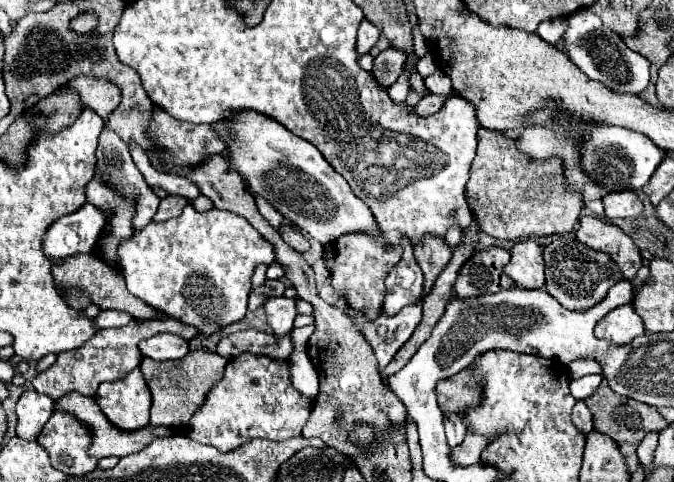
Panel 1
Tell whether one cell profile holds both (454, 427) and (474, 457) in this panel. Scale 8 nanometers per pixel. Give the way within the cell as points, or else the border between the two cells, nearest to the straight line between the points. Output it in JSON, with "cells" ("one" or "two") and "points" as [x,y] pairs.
{"cells":"two","points":[[452,448],[458,447],[460,444],[462,444],[468,428]]}

